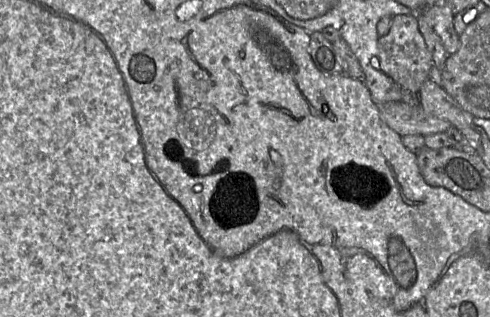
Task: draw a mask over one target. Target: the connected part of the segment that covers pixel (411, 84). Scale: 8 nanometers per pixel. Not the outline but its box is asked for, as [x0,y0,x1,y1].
[378,13,434,94]

